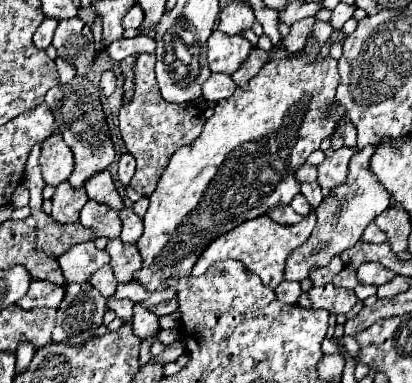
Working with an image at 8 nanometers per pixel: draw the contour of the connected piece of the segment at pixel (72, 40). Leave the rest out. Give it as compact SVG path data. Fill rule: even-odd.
M80 18L62 20L54 32L52 44L58 50L58 56L72 66L76 66L78 76L88 76L94 60L94 38L92 28Z

